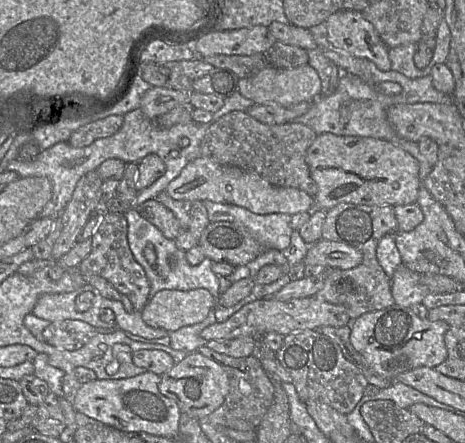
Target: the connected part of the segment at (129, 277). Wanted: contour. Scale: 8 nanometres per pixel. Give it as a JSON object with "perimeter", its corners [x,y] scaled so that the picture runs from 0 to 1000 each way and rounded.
{"perimeter":[[[226,481],[196,533],[198,562],[168,609],[176,621],[204,619],[228,630],[260,666],[269,666],[288,702],[303,704],[323,675],[323,639],[308,603],[290,587],[275,549],[275,501],[267,483]]]}

